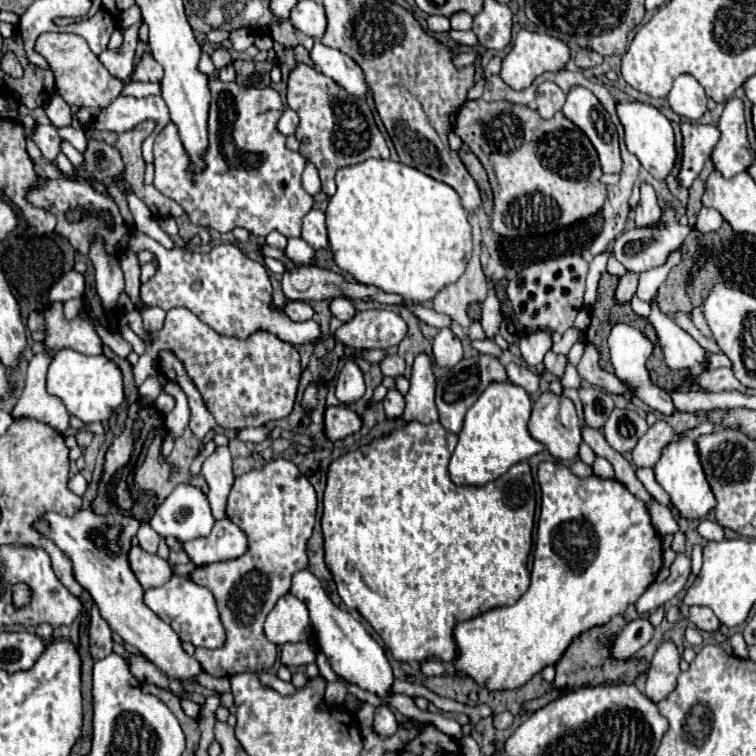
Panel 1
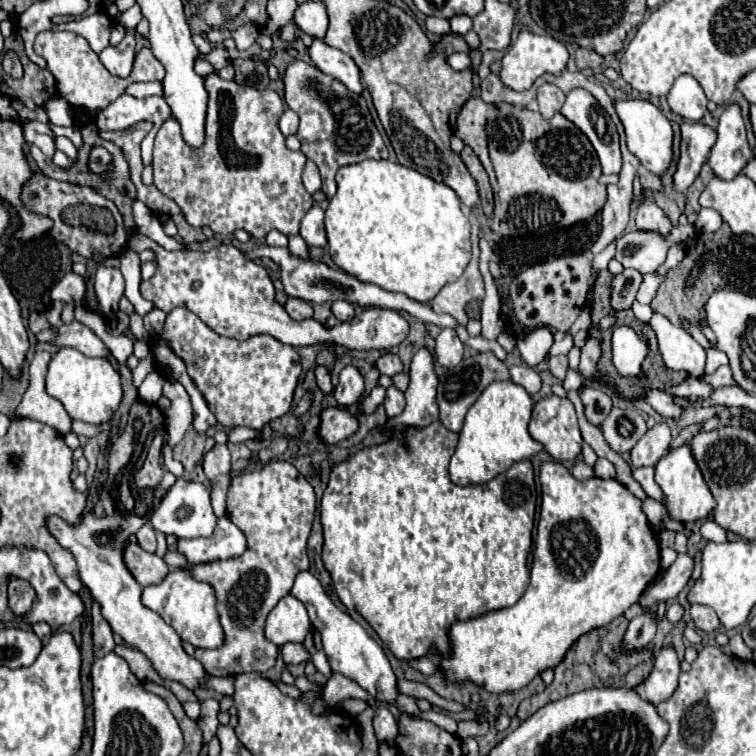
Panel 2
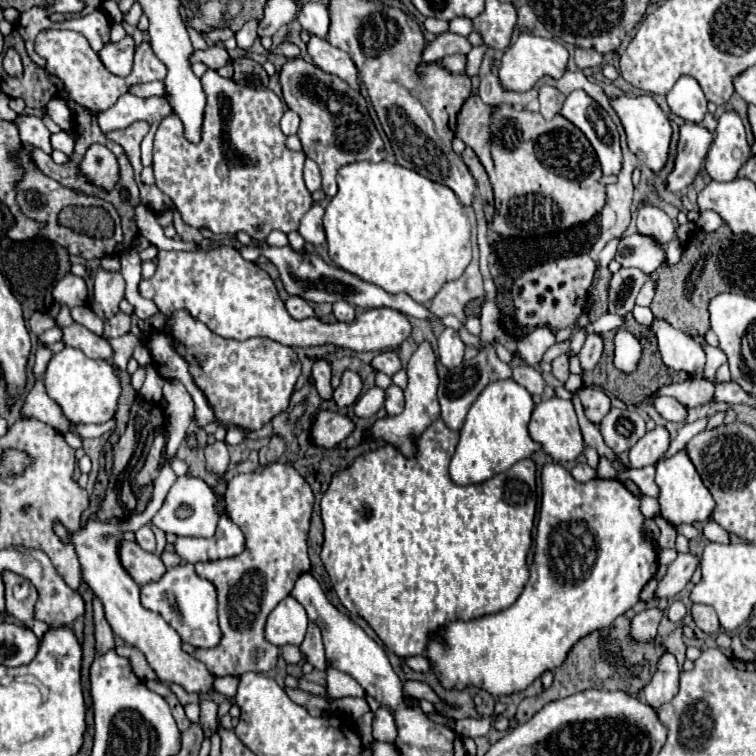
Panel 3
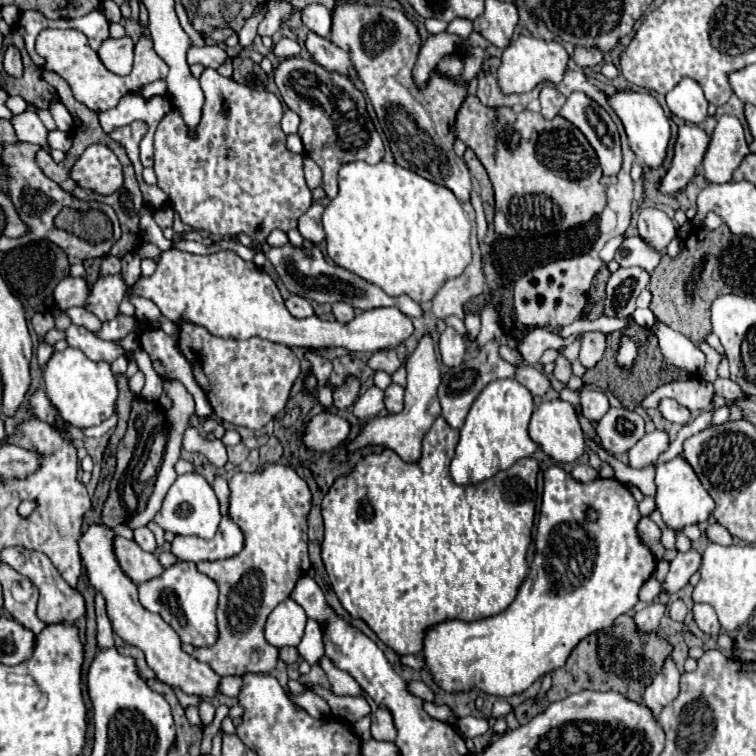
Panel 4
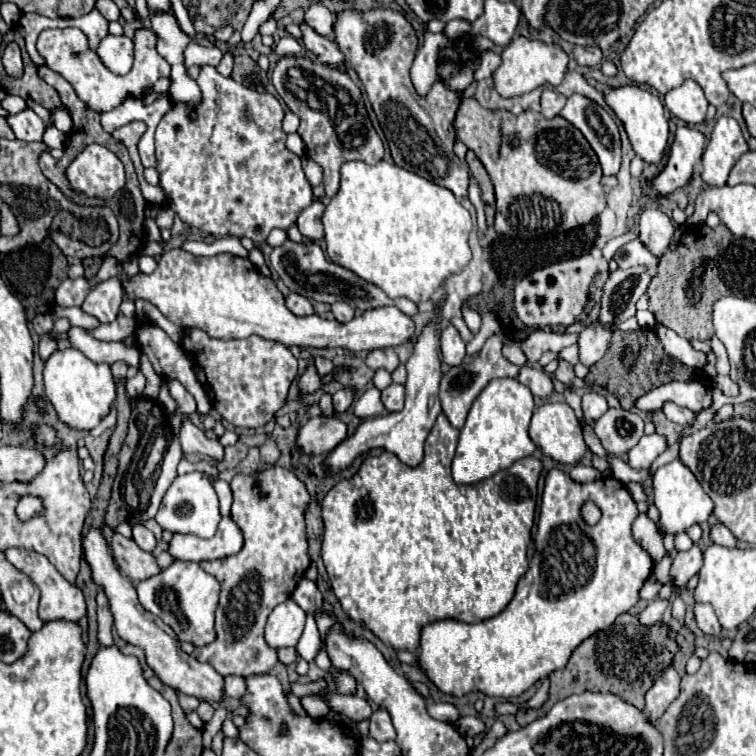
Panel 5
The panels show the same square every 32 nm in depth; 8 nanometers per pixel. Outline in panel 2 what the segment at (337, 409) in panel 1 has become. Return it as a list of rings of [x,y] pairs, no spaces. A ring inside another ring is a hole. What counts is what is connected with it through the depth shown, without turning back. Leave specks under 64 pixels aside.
[[[326,408],[322,410],[320,436],[326,444],[336,444],[358,430],[358,418],[346,408]]]

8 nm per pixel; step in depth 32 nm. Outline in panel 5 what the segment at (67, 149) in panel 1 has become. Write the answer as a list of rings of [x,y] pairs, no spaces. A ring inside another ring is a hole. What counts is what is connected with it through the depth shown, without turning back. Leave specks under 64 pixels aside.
[[[46,128],[46,134],[44,134],[44,144],[48,148],[60,148],[64,150],[66,144],[68,144],[68,134],[56,130],[56,128]]]

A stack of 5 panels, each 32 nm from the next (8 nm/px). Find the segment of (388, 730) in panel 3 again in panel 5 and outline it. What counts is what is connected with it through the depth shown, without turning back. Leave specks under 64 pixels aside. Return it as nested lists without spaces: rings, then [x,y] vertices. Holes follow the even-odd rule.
[[[378,708],[372,716],[370,716],[370,736],[378,742],[386,742],[386,740],[396,740],[396,730],[392,726],[392,718],[388,714],[388,710]]]

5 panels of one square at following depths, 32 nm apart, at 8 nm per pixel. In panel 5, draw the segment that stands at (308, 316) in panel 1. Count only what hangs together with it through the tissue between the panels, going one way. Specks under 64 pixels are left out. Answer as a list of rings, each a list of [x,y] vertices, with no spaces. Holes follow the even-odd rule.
[[[290,294],[288,296],[288,310],[294,316],[310,316],[310,314],[314,314],[312,304],[304,296],[300,296],[300,294]]]

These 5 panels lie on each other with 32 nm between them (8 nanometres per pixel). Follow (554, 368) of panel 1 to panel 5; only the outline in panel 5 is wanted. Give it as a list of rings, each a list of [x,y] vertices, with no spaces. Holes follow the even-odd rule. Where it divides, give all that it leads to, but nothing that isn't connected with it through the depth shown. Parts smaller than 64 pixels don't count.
[[[558,358],[560,360],[560,364],[558,364],[558,370],[554,372],[554,376],[564,384],[564,386],[570,386],[570,382],[572,382],[572,378],[574,378],[574,368],[566,362],[566,360],[562,360],[562,358]]]

